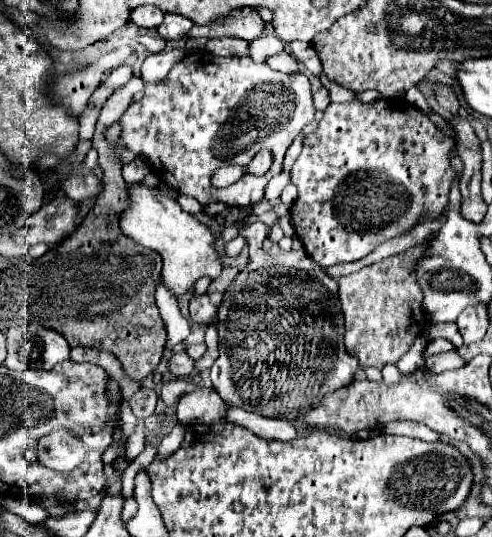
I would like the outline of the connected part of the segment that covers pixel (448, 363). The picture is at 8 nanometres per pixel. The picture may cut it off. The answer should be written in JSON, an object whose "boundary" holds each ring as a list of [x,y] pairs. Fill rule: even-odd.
{"boundary":[[[455,350],[453,352],[435,354],[435,356],[429,356],[429,358],[437,358],[437,360],[427,360],[425,362],[427,370],[431,370],[433,374],[441,374],[445,370],[455,370],[455,368],[461,368],[463,366],[463,360],[461,360],[461,356]]]}

